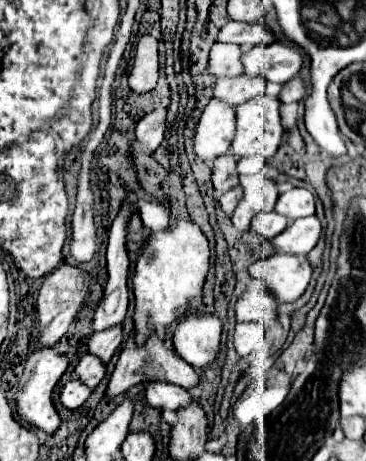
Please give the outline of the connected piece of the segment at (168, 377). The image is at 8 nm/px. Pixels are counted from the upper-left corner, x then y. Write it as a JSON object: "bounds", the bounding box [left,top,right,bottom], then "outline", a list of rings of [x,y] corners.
{"bounds":[107,329,199,397],"outline":[[[135,329],[131,331],[129,339],[125,341],[123,351],[119,353],[119,361],[115,365],[115,371],[111,373],[109,379],[109,387],[107,387],[107,397],[117,397],[121,393],[125,393],[129,387],[143,383],[143,381],[165,381],[165,383],[179,383],[181,387],[185,387],[187,391],[195,389],[199,383],[199,375],[195,373],[195,369],[185,363],[171,347],[165,345],[163,339],[157,337],[157,333],[153,331],[147,341],[143,345],[135,343]]]}

